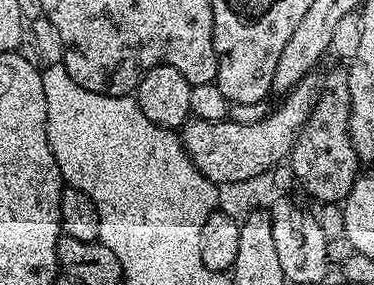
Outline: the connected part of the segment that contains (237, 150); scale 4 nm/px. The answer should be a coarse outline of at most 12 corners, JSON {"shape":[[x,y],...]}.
{"shape":[[301,80],[251,123],[195,117],[181,130],[191,164],[217,187],[290,156],[318,101]]}

